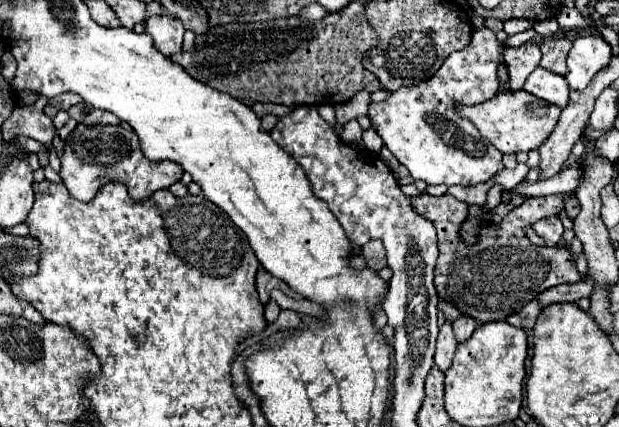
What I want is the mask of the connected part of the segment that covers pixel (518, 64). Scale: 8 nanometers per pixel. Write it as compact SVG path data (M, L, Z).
M525 43L517 47L517 57L505 55L505 63L509 69L509 91L523 89L525 79L533 73L533 69L539 67L541 51L535 43Z

